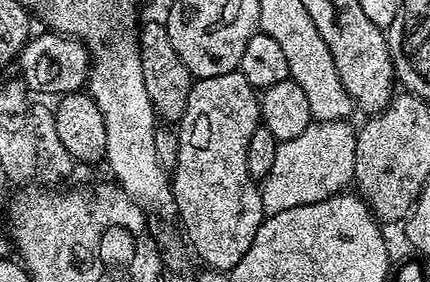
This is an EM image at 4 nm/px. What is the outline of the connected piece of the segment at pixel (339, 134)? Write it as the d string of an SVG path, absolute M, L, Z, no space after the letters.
M335 119L334 121L313 121L311 125L302 133L298 133L298 137L293 139L285 139L280 143L278 153L274 153L274 166L271 167L270 173L259 184L260 196L262 197L262 205L264 206L265 216L273 215L274 213L282 213L282 209L294 209L298 205L310 205L317 203L323 199L329 199L332 195L339 195L345 190L347 183L351 184L354 179L354 165L356 164L356 133L357 128L351 127L351 122Z

